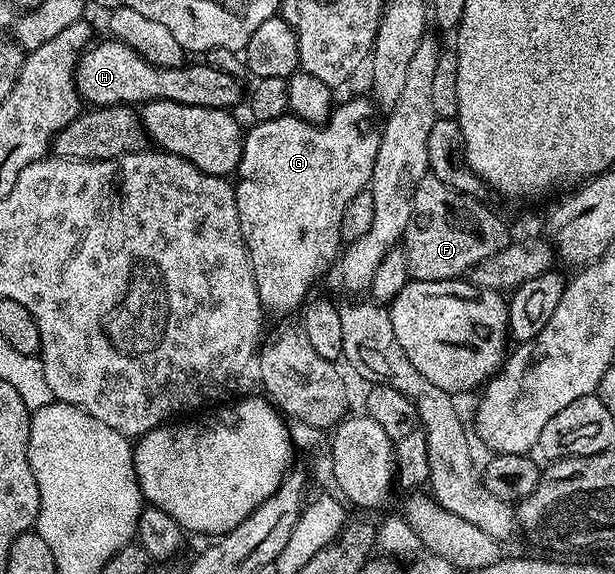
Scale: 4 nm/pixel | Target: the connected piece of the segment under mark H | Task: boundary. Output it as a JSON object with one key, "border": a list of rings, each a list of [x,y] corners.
{"border":[[[116,38],[104,39],[101,41],[98,39],[92,46],[86,48],[77,60],[77,71],[75,73],[77,92],[86,105],[99,108],[106,108],[109,104],[144,106],[151,100],[170,100],[171,102],[183,102],[187,106],[207,106],[208,108],[233,110],[236,109],[235,106],[240,100],[242,103],[242,81],[215,66],[204,62],[198,62],[198,64],[189,62],[179,68],[155,66],[151,62],[147,62],[147,58],[140,56],[135,49],[127,46],[122,40]]]}

